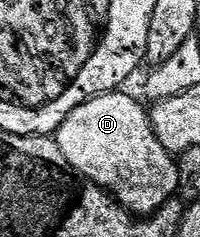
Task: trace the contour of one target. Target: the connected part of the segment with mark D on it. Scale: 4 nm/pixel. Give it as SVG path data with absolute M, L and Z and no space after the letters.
M124 90L109 91L106 95L96 95L83 105L76 107L55 132L55 138L63 157L82 179L90 179L98 187L108 191L122 207L137 217L148 217L159 211L168 199L178 194L177 186L183 182L178 160L159 141L149 120L149 111L141 108Z

